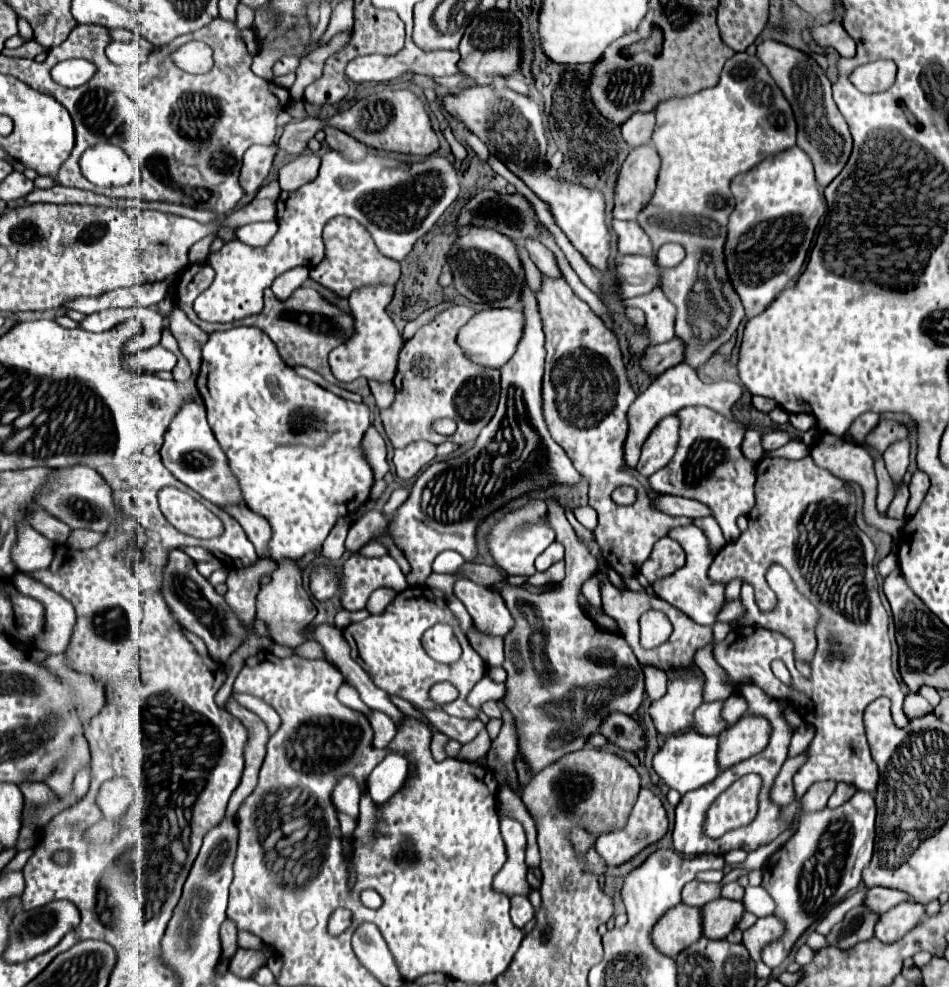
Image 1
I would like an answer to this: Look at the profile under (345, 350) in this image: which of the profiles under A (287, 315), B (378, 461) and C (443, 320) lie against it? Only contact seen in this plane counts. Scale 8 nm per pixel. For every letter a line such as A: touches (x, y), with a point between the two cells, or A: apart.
A: touches (338, 345)
B: apart
C: touches (397, 361)

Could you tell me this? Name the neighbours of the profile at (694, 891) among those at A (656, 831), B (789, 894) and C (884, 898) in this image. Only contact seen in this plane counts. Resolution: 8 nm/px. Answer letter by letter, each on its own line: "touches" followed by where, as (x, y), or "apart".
A: apart
B: apart
C: apart

